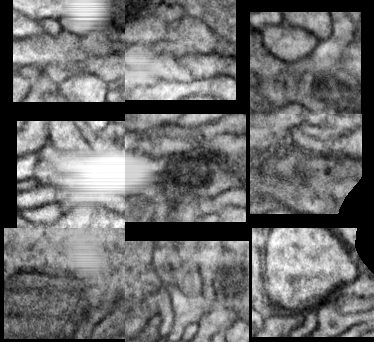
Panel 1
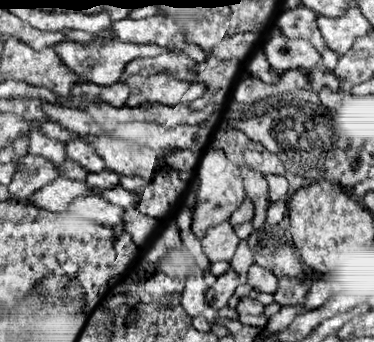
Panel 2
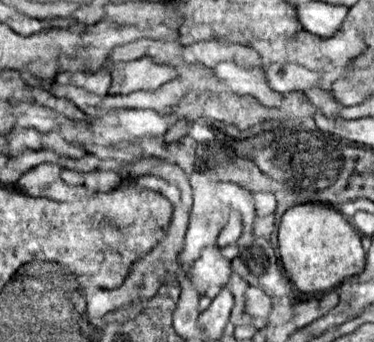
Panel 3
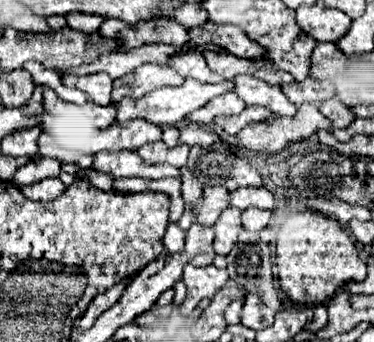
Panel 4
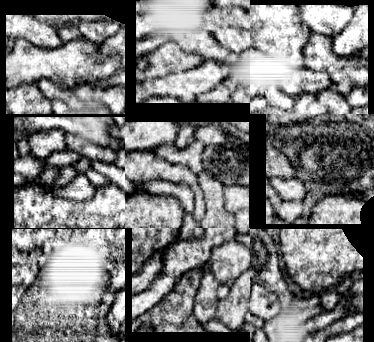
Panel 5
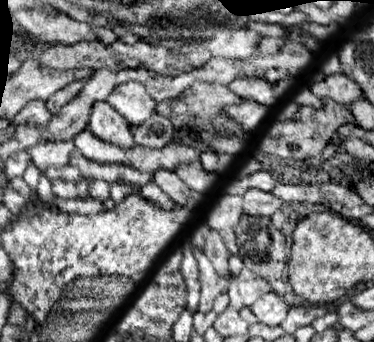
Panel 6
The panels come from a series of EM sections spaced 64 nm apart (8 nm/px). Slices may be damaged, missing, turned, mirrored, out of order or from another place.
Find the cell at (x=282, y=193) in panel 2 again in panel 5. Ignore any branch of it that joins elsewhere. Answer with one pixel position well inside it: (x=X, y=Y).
(x=293, y=188)

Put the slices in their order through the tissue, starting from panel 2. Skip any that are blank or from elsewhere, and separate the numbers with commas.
2, 3, 5, 4, 1, 6

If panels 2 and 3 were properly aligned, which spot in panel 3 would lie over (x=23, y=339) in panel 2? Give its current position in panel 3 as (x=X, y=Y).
(x=5, y=325)

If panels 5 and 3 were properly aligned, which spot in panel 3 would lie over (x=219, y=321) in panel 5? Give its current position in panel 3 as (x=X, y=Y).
(x=197, y=335)

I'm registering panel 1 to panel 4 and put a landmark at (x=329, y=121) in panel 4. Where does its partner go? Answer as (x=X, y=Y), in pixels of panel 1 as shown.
(x=300, y=116)

